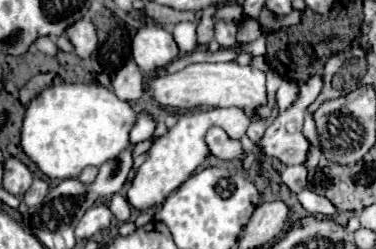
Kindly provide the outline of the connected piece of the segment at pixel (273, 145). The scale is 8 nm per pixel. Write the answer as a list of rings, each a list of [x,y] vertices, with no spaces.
[[[313,76],[301,86],[297,102],[271,122],[263,140],[257,144],[267,156],[279,158],[283,164],[303,164],[309,150],[309,142],[301,134],[303,112],[317,98],[321,86],[321,76]]]

